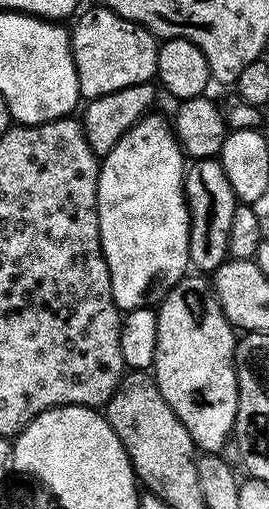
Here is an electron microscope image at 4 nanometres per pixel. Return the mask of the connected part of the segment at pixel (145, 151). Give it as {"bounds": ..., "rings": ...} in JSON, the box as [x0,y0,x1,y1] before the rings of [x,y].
{"bounds":[98,114,191,313],"rings":[[[147,114],[142,119],[135,122],[128,131],[123,134],[108,155],[101,157],[98,170],[98,225],[100,226],[100,242],[102,243],[102,253],[106,259],[106,265],[110,271],[110,285],[112,286],[112,298],[116,306],[123,313],[131,312],[133,308],[145,308],[154,306],[161,301],[162,297],[177,286],[178,281],[187,275],[191,267],[190,262],[190,207],[186,204],[186,169],[188,167],[187,157],[182,151],[181,144],[178,143],[177,136],[171,121],[162,116]]]}

